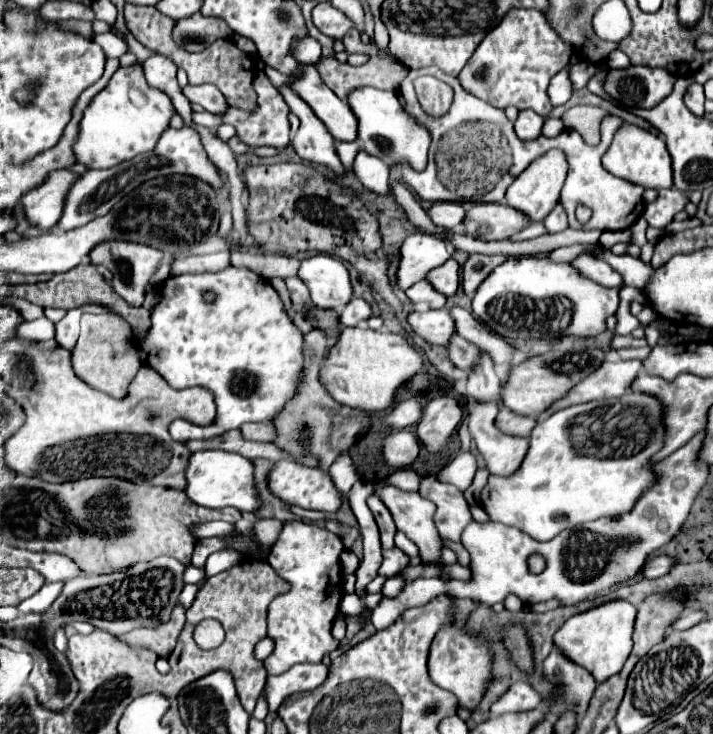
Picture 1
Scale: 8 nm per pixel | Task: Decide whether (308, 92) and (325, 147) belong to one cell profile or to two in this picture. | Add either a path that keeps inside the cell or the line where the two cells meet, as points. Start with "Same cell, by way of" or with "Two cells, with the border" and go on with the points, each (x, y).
Two cells, with the border (280, 89), (290, 87), (303, 102), (309, 105), (312, 113), (323, 122), (329, 134), (337, 142)

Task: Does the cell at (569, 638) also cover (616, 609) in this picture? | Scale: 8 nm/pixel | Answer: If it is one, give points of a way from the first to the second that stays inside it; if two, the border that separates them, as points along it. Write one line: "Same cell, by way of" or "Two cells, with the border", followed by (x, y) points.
Same cell, by way of (597, 634)

